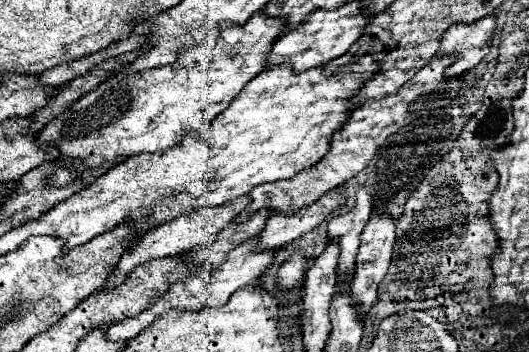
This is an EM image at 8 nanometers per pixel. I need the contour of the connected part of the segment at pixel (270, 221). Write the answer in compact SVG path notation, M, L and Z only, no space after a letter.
M327 192L311 206L301 208L293 216L285 214L271 214L267 218L265 228L259 234L259 250L271 250L285 246L287 242L311 232L315 226L319 226L333 210L337 210L341 204L345 204L345 198L339 192Z

